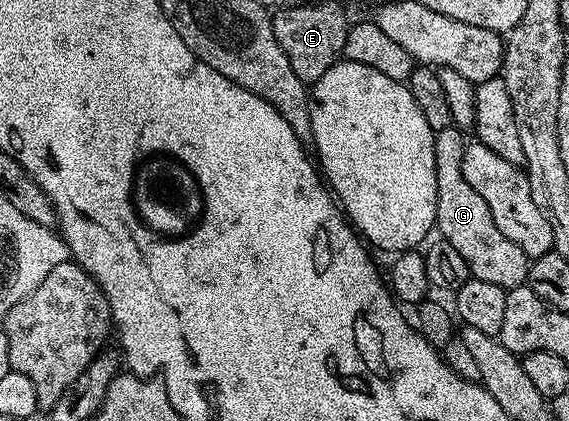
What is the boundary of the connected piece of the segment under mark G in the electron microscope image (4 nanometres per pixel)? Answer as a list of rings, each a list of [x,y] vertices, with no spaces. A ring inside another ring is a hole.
[[[448,127],[436,132],[433,137],[435,145],[435,185],[437,186],[437,221],[436,230],[440,238],[446,239],[454,249],[467,261],[470,276],[479,281],[491,281],[491,285],[499,285],[506,289],[520,287],[529,278],[530,259],[510,241],[503,237],[499,225],[495,225],[495,217],[491,217],[491,209],[487,209],[487,201],[471,189],[467,177],[463,177],[463,153],[467,142],[466,132],[457,127]]]

